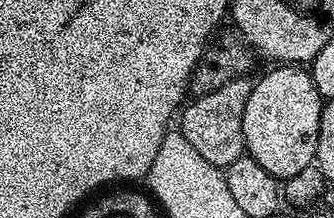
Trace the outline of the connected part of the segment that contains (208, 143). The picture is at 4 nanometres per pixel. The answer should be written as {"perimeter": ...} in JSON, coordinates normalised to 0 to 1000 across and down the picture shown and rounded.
{"perimeter":[[[746,353],[683,367],[683,385],[647,404],[647,422],[596,431],[554,472],[539,523],[542,606],[563,661],[575,661],[575,679],[587,679],[587,697],[599,697],[611,734],[623,734],[623,752],[674,771],[740,702],[731,495],[743,477],[743,440],[757,399],[760,376]]]}

